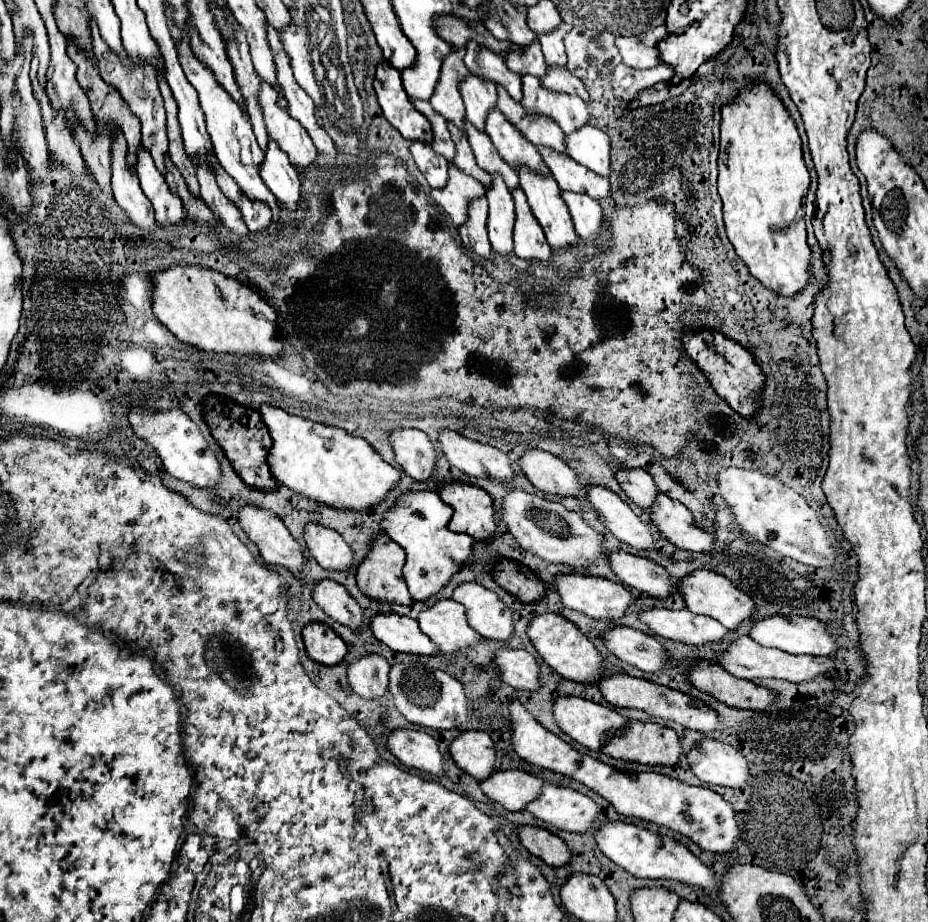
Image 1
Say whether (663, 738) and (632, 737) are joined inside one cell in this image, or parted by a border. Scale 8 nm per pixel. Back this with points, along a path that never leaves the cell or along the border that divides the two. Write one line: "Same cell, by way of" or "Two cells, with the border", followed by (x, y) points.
Same cell, by way of (648, 744)

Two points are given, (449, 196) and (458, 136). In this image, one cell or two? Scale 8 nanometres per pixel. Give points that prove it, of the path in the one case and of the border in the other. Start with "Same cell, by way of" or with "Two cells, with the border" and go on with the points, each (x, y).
Two cells, with the border (453, 166), (459, 167), (460, 171), (463, 171), (466, 175), (477, 179), (486, 189)

